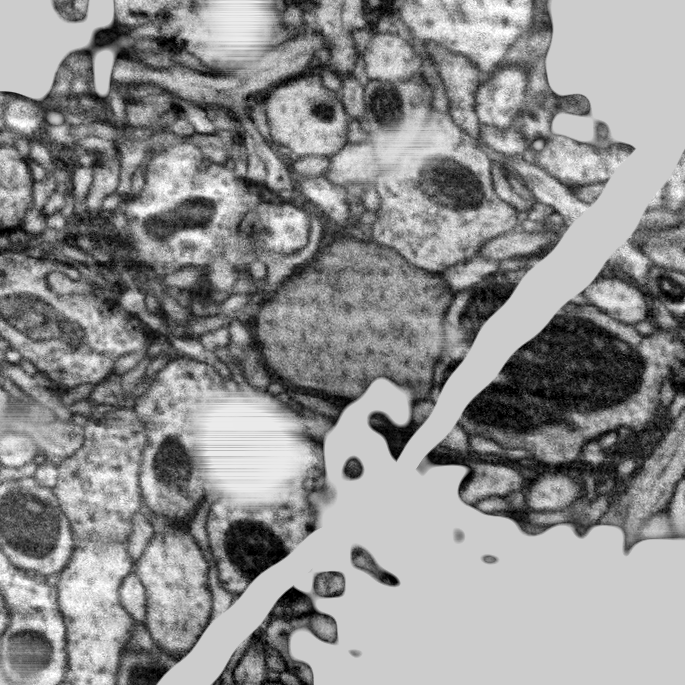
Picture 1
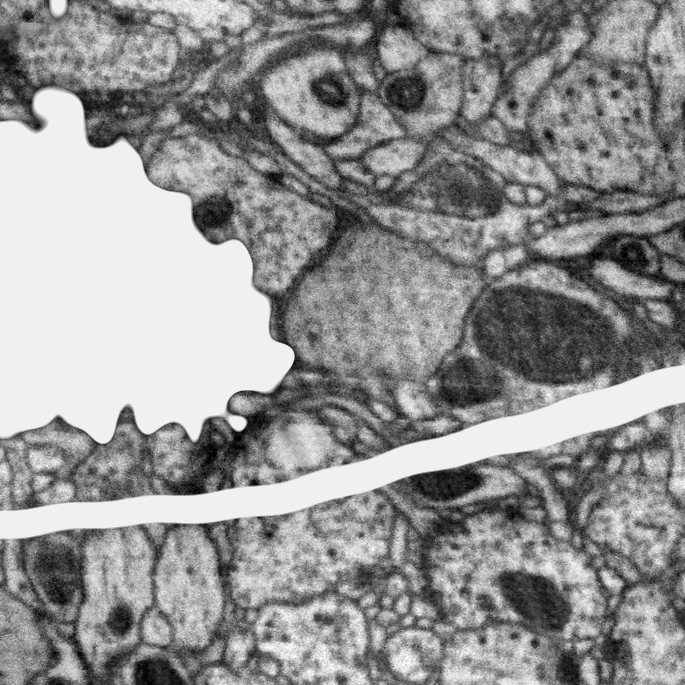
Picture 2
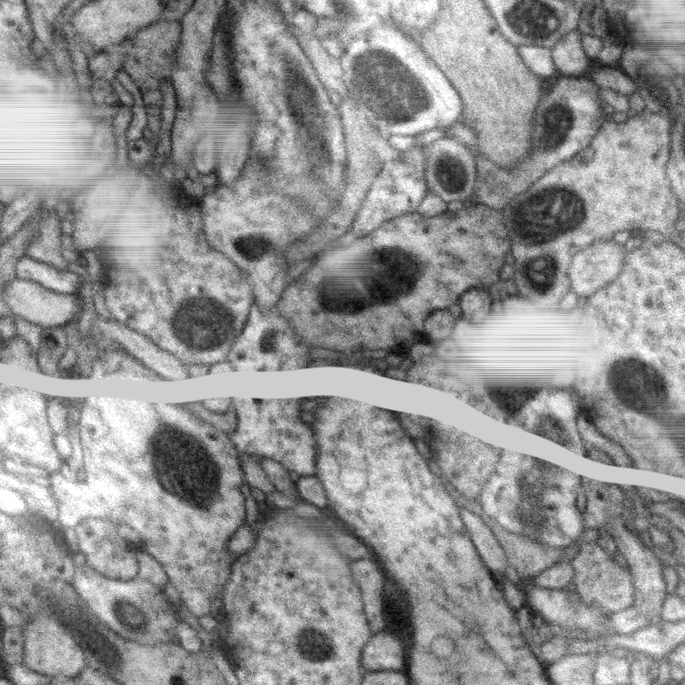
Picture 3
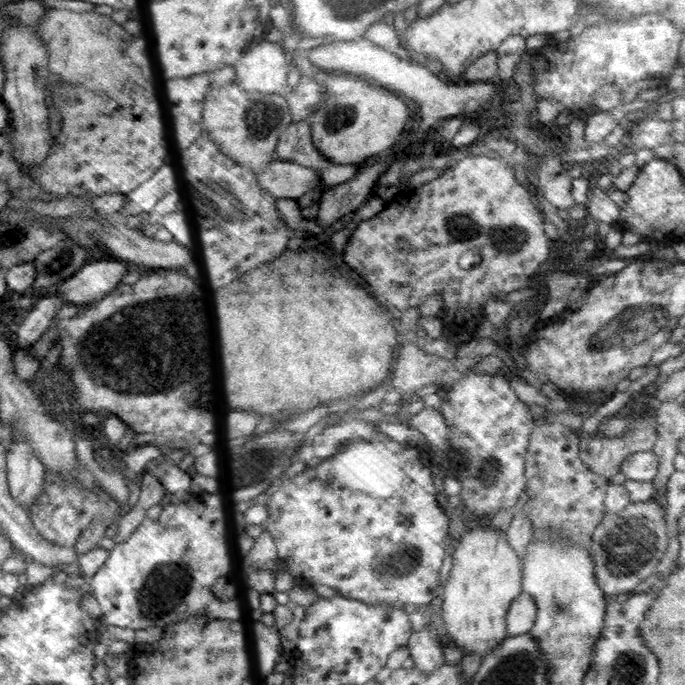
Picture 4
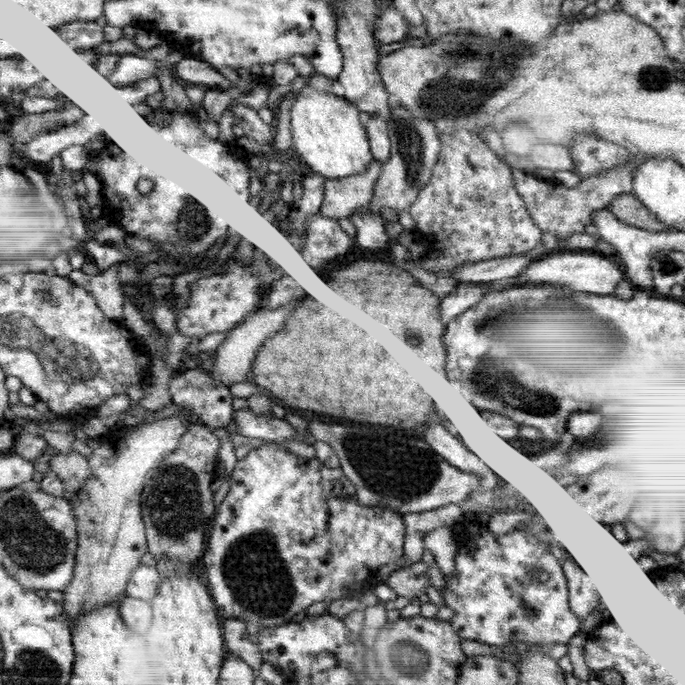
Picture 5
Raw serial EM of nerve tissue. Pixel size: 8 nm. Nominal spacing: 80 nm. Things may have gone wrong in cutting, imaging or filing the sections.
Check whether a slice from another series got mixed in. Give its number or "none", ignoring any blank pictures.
3

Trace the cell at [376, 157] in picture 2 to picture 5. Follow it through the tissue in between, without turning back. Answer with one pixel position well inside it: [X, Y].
[342, 197]

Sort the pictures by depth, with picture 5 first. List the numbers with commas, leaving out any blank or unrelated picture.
5, 1, 4, 2

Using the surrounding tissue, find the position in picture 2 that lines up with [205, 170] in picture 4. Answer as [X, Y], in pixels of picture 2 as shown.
[456, 152]

